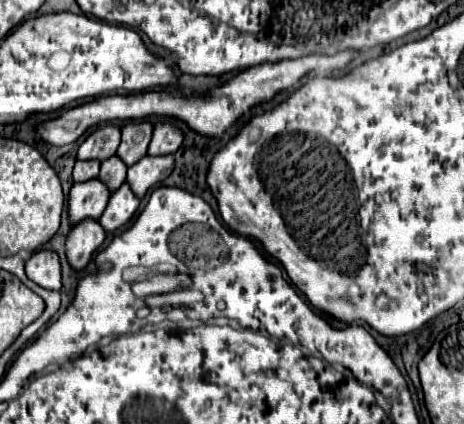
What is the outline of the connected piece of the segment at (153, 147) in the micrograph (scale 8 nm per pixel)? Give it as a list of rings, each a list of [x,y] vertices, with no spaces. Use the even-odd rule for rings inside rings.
[[[157,122],[153,130],[153,140],[149,144],[149,154],[173,154],[183,144],[183,132],[171,122]]]

